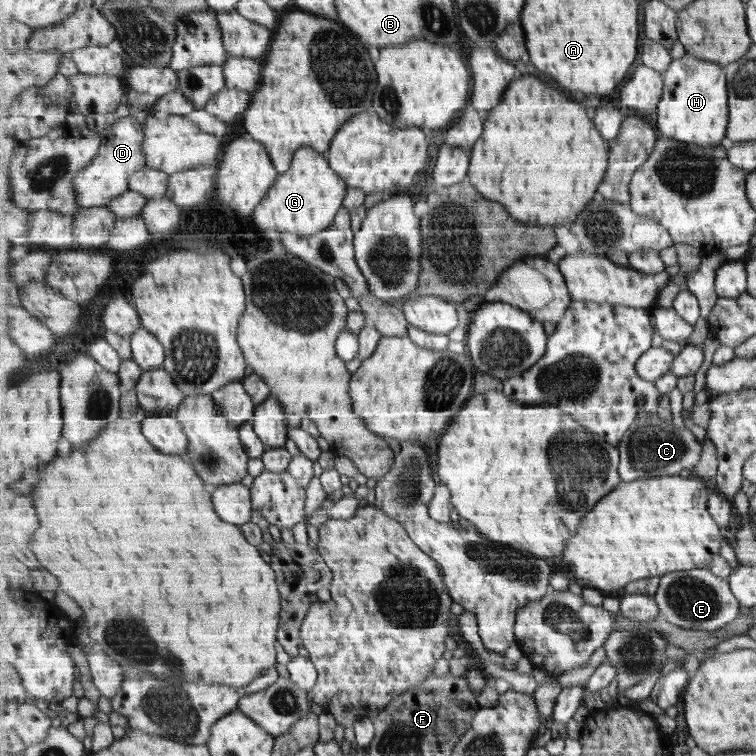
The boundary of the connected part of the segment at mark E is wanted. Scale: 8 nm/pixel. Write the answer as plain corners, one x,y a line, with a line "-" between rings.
709,568
671,572
661,577
660,584
654,596
660,612
667,621
681,628
713,632
741,615
742,606
729,580
716,576

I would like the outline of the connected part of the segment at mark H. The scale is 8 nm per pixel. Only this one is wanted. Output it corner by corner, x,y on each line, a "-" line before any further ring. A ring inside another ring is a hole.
685,53
681,58
673,58
664,72
664,96
657,110
656,126
662,135
682,143
699,144
704,148
717,148
727,142
730,106
728,76
721,64
699,60
693,54

